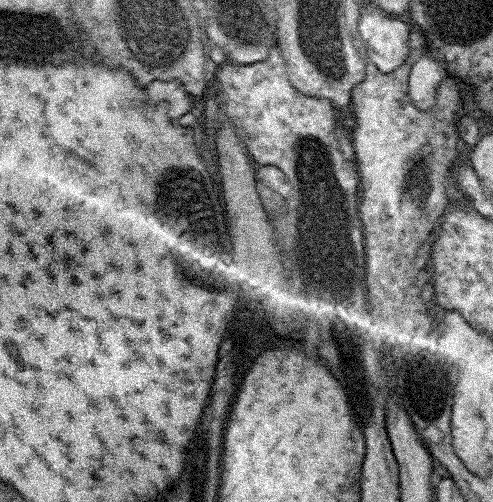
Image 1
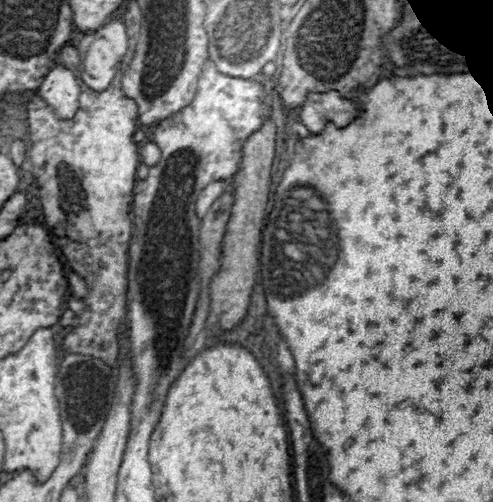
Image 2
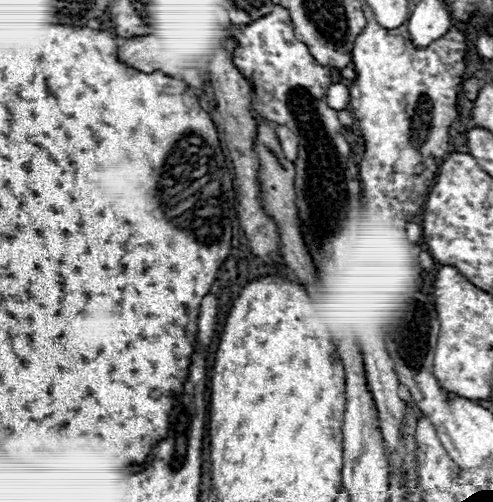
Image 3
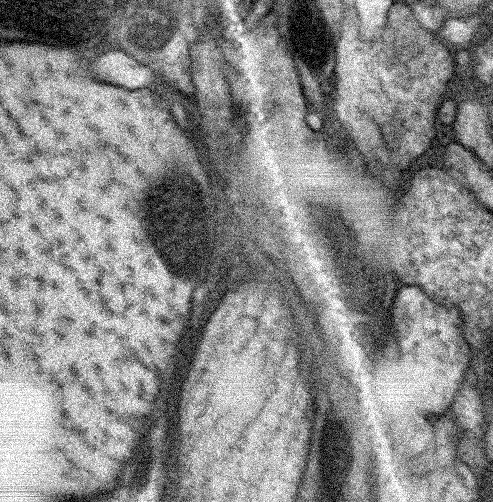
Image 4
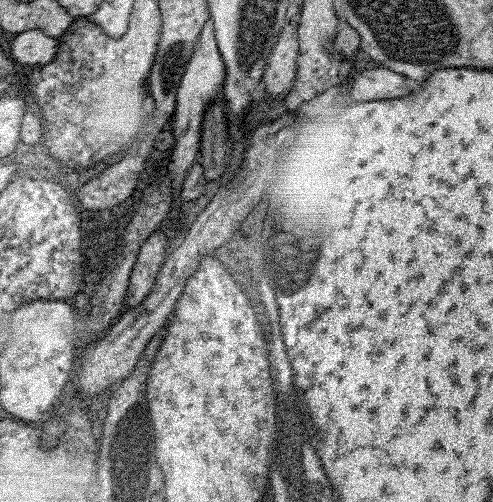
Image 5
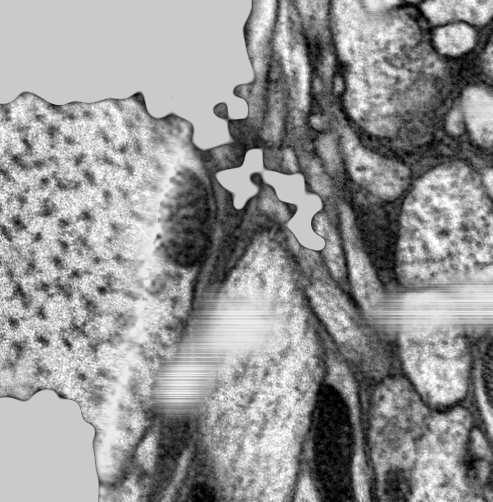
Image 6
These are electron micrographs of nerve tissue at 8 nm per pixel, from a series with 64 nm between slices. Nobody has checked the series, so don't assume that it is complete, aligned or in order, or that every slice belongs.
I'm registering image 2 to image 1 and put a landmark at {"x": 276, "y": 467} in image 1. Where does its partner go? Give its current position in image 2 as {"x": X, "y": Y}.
{"x": 238, "y": 472}

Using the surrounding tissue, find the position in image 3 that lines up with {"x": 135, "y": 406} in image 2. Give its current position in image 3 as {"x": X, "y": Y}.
{"x": 359, "y": 344}

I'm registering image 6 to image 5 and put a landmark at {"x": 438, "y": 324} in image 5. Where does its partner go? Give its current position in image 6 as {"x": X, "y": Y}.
{"x": 31, "y": 304}

